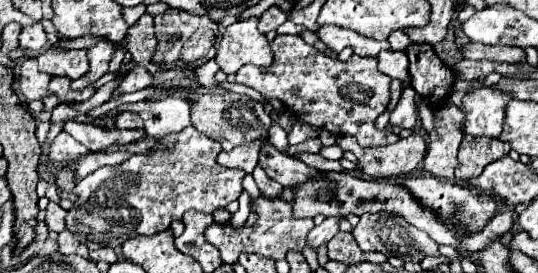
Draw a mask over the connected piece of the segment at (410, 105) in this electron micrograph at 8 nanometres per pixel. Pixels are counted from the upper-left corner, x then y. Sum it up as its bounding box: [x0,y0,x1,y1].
[390,84,418,128]

